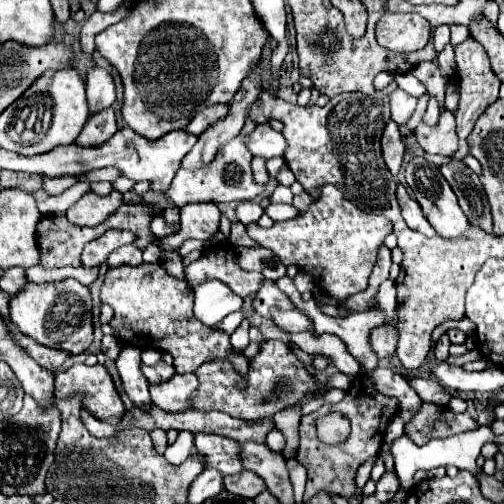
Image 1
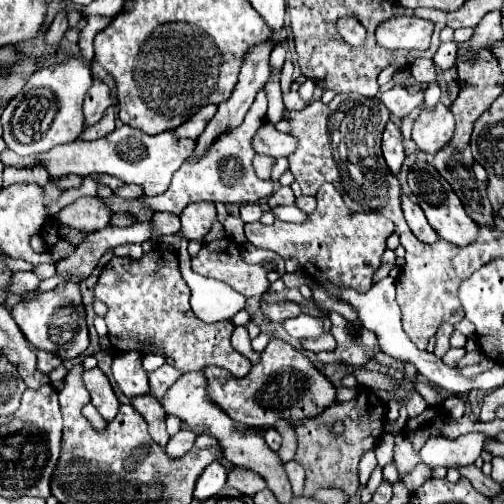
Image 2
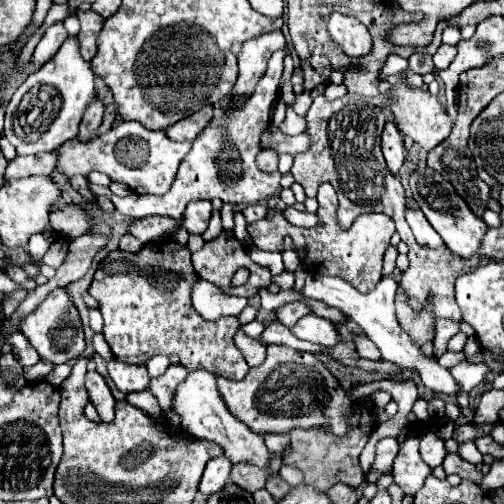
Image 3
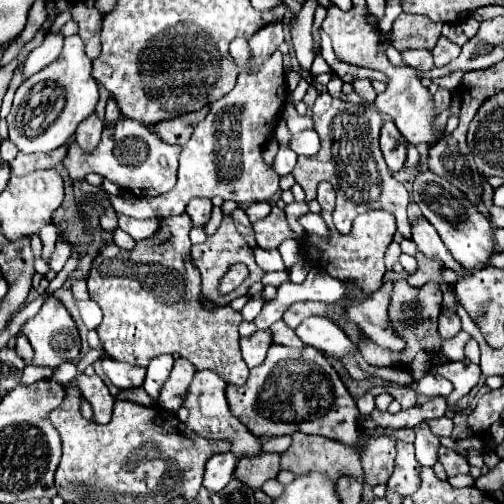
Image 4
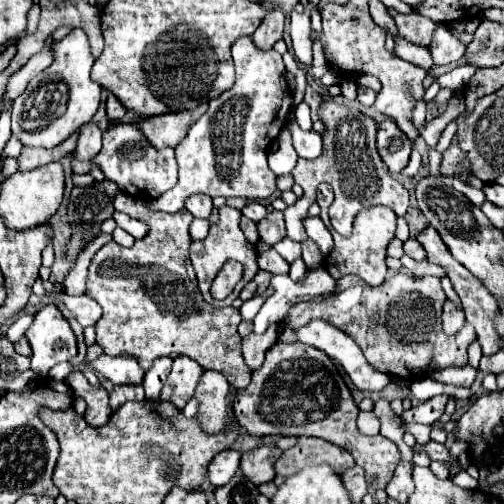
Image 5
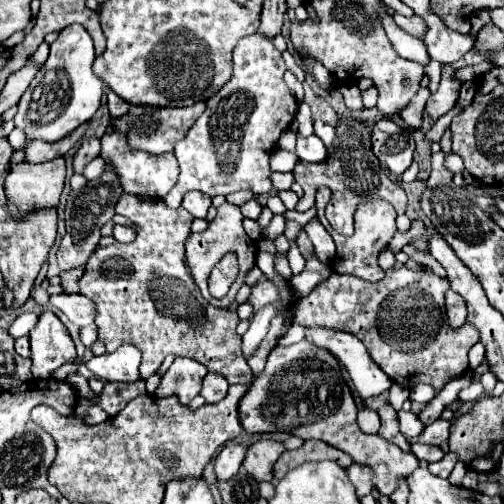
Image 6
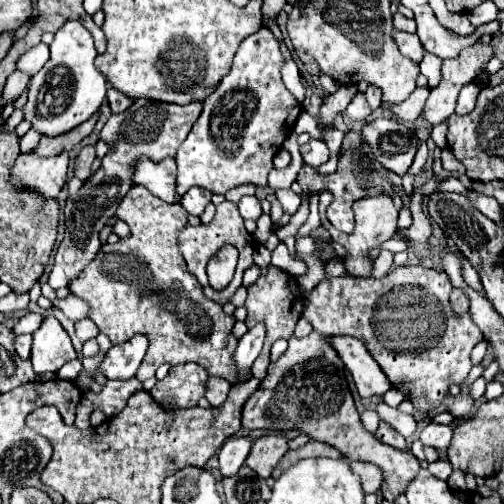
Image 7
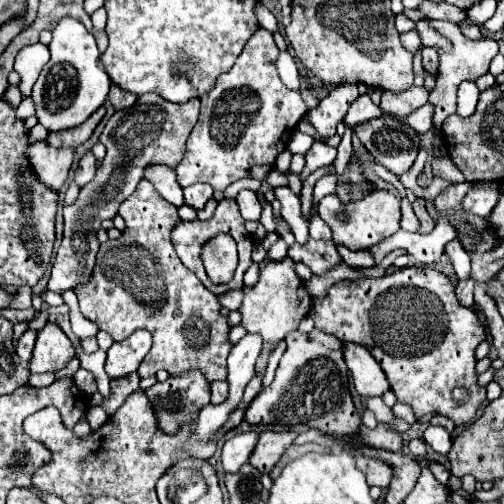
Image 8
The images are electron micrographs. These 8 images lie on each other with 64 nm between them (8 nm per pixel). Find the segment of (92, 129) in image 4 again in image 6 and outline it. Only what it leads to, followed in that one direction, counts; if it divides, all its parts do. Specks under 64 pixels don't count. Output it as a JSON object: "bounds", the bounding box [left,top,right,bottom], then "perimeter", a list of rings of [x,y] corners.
{"bounds":[74,138,100,174],"perimeter":[[[84,138],[80,148],[74,154],[74,172],[82,174],[84,166],[88,162],[92,162],[98,156],[98,152],[100,152],[100,140],[98,138]]]}

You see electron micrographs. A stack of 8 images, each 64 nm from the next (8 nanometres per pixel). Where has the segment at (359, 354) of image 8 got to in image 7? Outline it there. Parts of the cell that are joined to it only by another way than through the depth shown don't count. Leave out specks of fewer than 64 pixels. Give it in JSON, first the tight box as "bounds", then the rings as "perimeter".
{"bounds":[326,336,392,398],"perimeter":[[[328,336],[326,340],[328,344],[332,344],[344,366],[350,370],[362,398],[370,398],[376,394],[382,396],[392,388],[390,380],[384,376],[382,368],[376,364],[370,352],[364,348],[362,340],[356,340],[354,336]]]}

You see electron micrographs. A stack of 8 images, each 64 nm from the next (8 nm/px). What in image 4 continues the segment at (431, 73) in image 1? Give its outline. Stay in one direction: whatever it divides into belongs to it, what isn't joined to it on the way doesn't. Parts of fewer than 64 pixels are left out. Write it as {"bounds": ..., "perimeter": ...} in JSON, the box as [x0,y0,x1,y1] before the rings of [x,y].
{"bounds":[402,50,434,72],"perimeter":[[[408,50],[408,52],[402,52],[402,58],[410,68],[416,68],[420,72],[428,72],[434,68],[432,54],[428,50]]]}

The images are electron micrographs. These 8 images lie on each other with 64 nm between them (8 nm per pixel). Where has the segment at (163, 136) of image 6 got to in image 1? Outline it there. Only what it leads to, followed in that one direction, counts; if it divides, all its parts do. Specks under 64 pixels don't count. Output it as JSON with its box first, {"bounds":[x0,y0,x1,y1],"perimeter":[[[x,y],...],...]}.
{"bounds":[188,104,228,136],"perimeter":[[[216,104],[210,108],[204,108],[190,124],[188,124],[188,132],[194,136],[200,136],[200,132],[204,132],[208,126],[212,126],[216,120],[222,120],[224,116],[228,116],[228,104]]]}

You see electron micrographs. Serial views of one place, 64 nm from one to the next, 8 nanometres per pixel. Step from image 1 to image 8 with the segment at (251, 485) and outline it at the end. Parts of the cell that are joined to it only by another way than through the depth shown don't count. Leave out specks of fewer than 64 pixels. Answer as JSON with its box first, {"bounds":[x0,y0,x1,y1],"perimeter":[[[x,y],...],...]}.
{"bounds":[250,430,296,474],"perimeter":[[[266,430],[260,434],[260,440],[250,456],[250,464],[260,470],[260,474],[270,474],[270,470],[276,466],[284,450],[294,442],[296,432],[272,432]]]}

